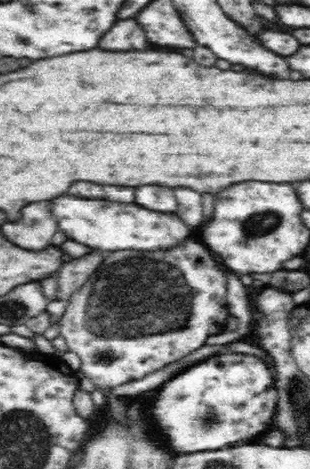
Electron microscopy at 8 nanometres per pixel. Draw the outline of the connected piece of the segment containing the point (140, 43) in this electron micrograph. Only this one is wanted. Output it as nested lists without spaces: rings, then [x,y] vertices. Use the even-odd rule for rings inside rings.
[[[130,18],[130,20],[118,20],[110,32],[106,32],[102,36],[102,40],[98,40],[98,48],[100,50],[122,50],[122,52],[130,52],[130,50],[150,50],[152,44],[148,44],[146,34],[142,32],[142,28],[138,28],[138,24]]]

